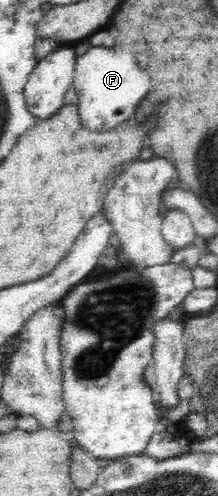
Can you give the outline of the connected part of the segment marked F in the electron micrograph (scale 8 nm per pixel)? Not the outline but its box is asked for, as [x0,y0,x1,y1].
[72,46,149,131]

